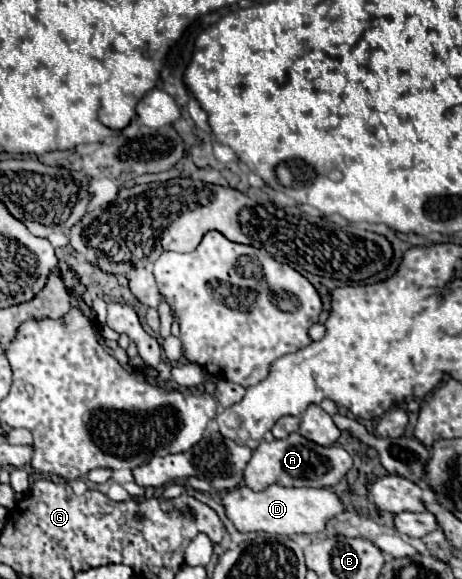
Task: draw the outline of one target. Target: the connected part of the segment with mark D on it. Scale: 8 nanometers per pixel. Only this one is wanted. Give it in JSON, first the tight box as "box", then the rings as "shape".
{"box":[221,486,343,534],"shape":[[[237,486],[227,490],[221,498],[227,518],[235,524],[239,532],[269,532],[269,534],[297,534],[297,532],[321,532],[325,522],[343,510],[337,494],[325,488],[283,488],[269,486],[261,492],[253,492],[247,486]]]}

